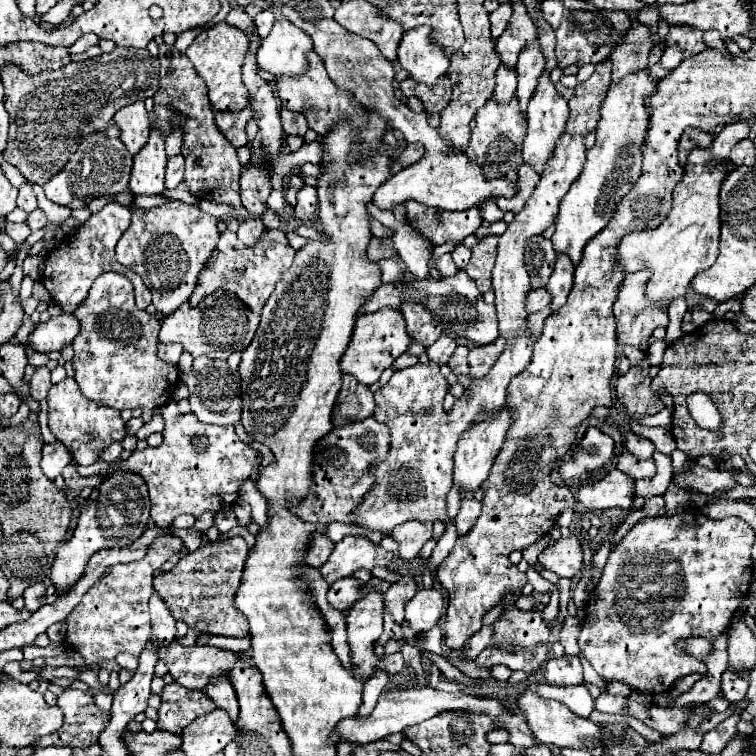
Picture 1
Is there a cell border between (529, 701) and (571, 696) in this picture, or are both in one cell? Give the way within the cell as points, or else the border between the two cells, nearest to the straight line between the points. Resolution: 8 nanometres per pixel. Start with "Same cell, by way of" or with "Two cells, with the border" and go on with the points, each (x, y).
Two cells, with the border (533, 682), (536, 692), (543, 699), (560, 701), (577, 715), (589, 718)

